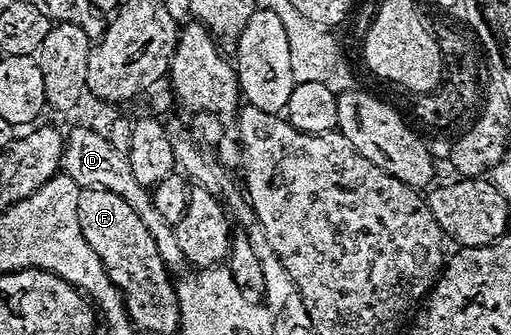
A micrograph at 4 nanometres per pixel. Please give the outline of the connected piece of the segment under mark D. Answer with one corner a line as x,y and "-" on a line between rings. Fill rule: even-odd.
76,126
67,133
65,153
62,161
65,173
68,173
77,184
85,188
108,188
112,193
118,193
124,198
140,218
140,224
146,226
152,241
158,246
157,259
172,268
182,264
184,252
177,245
176,227
162,215
155,205
153,193
135,177
127,152
114,146
111,137
86,126

